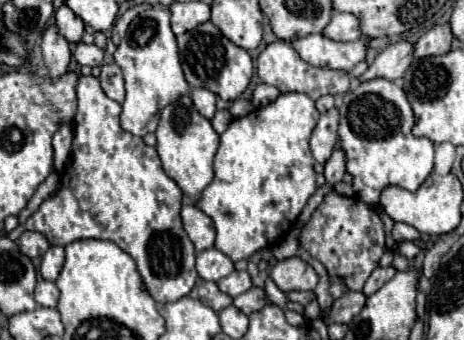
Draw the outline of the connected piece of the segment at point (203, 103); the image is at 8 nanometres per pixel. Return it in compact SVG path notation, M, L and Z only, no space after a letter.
M192 89L190 93L192 101L194 101L194 107L196 111L206 117L206 119L212 119L214 113L216 113L216 95L212 91L206 91L206 89Z

